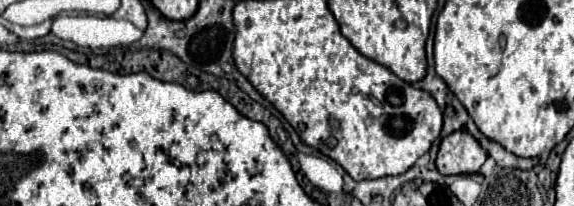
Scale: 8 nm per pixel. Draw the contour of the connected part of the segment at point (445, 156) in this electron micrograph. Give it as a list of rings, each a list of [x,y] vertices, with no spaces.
[[[453,132],[443,138],[435,164],[443,176],[455,176],[477,174],[485,160],[487,152],[469,132]]]

